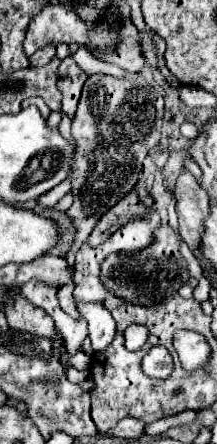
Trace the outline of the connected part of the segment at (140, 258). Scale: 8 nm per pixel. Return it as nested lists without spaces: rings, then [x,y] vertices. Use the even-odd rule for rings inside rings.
[[[169,224],[159,226],[153,232],[153,240],[147,248],[133,254],[109,254],[101,264],[101,282],[113,296],[129,304],[155,306],[159,302],[165,302],[171,296],[175,296],[177,290],[185,286],[191,278],[179,246],[179,234]]]

